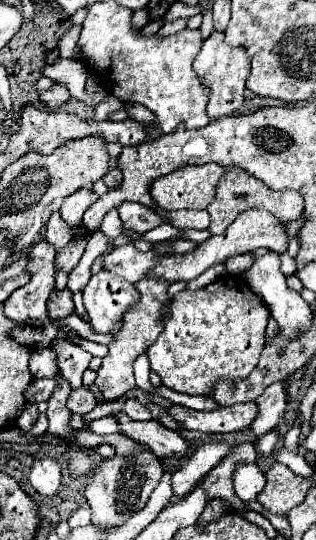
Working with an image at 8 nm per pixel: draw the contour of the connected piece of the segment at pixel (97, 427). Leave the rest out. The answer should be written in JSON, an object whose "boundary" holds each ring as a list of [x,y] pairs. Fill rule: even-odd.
{"boundary":[[[108,415],[90,423],[90,428],[93,433],[104,435],[116,433],[118,430],[118,422],[114,415]]]}

